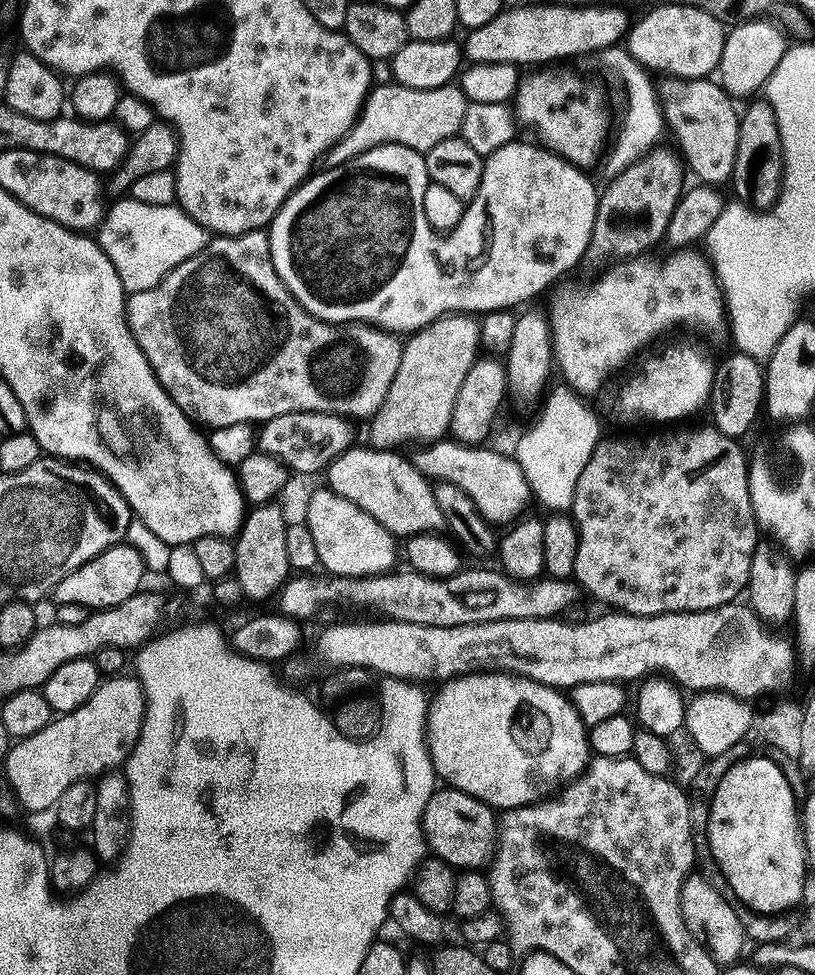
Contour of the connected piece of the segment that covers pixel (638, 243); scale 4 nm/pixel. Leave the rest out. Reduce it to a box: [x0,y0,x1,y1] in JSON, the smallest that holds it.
[585,149,686,270]

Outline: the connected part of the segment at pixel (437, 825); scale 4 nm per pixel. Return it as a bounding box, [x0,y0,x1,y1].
[424,787,500,870]

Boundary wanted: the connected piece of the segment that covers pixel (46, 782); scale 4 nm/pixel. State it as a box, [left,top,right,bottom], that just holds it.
[4,677,147,812]

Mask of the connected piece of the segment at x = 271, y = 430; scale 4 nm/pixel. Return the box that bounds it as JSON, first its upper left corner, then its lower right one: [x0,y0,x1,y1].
[258,412,357,476]

